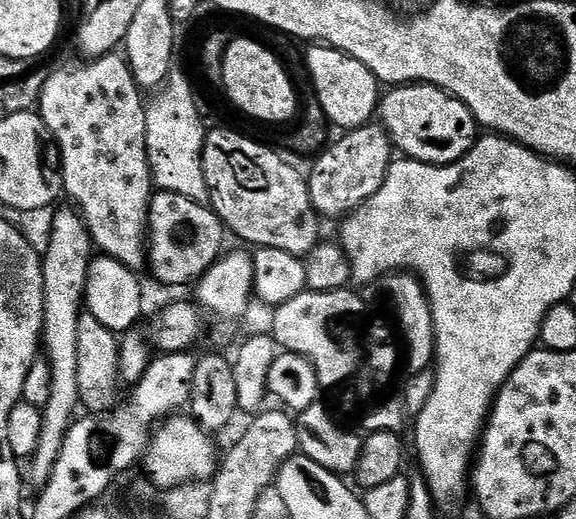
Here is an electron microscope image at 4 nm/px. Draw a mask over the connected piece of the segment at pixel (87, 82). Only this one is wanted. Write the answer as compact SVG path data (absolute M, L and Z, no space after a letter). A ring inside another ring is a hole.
M110 54L107 56L99 56L90 59L88 62L81 62L78 68L65 68L62 72L57 72L48 77L41 91L41 98L39 101L39 115L41 121L47 126L50 137L56 140L57 150L61 153L61 182L63 185L63 192L66 197L70 196L72 203L75 205L81 217L85 219L87 230L93 239L94 249L98 253L115 258L119 262L123 262L123 266L132 268L134 270L141 270L147 264L147 229L149 227L149 204L153 200L155 185L153 182L152 170L148 160L148 146L147 146L147 118L146 101L141 101L143 95L142 89L139 87L137 79L134 78L133 72L129 69L128 59L121 54Z

